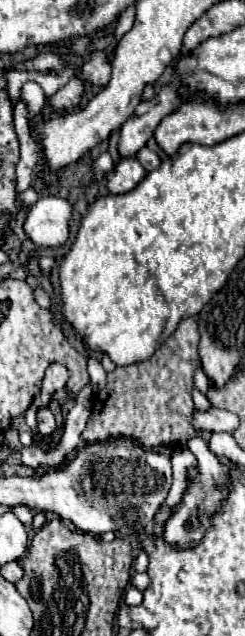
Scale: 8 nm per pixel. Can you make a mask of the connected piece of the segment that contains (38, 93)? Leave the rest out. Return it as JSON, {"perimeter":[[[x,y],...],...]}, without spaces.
{"perimeter":[[[26,82],[22,86],[22,100],[28,104],[28,110],[30,110],[30,120],[42,110],[44,106],[44,100],[46,100],[46,94],[42,92],[42,88],[36,84],[36,82]]]}

